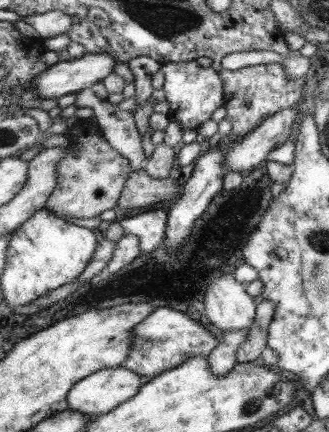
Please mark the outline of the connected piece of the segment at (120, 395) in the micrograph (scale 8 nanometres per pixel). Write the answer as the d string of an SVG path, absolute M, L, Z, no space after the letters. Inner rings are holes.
M124 367L104 369L83 378L69 393L70 410L87 416L111 413L128 402L141 389L141 378Z

